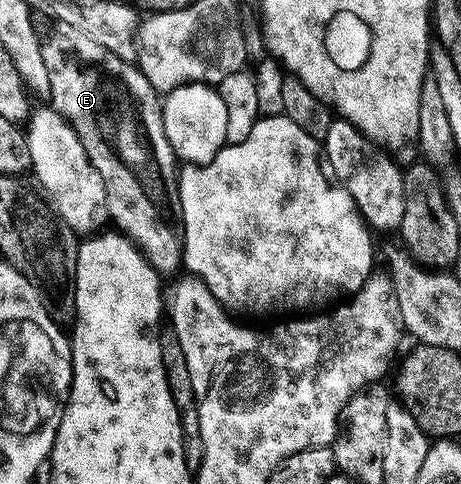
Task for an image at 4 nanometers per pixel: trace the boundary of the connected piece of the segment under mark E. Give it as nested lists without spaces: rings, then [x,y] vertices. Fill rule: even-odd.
[[[56,19],[53,24],[45,27],[41,32],[39,42],[41,48],[41,59],[45,62],[45,70],[49,70],[49,104],[55,111],[60,112],[67,123],[71,125],[77,138],[81,142],[81,146],[85,148],[85,154],[93,170],[101,178],[101,182],[105,186],[105,194],[107,195],[107,214],[113,221],[114,227],[118,229],[122,235],[130,238],[131,241],[142,252],[143,257],[151,263],[151,267],[160,274],[166,272],[180,271],[183,262],[183,241],[181,239],[181,228],[177,221],[179,215],[179,177],[177,175],[177,157],[175,151],[169,146],[169,138],[165,138],[165,126],[163,125],[163,106],[160,97],[157,95],[154,86],[149,82],[149,78],[145,78],[143,71],[140,71],[134,63],[127,63],[117,54],[113,54],[108,50],[107,46],[96,40],[96,37],[89,34],[83,34],[74,24],[66,24],[65,21]]]

